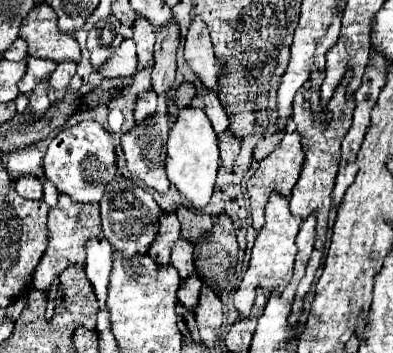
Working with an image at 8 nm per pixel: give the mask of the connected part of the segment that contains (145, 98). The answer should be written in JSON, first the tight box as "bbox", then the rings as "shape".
{"bbox":[134,90,156,120],"shape":[[[144,90],[138,94],[138,100],[136,100],[136,106],[134,106],[134,118],[136,120],[144,120],[146,116],[152,116],[156,112],[156,96],[154,92]]]}

